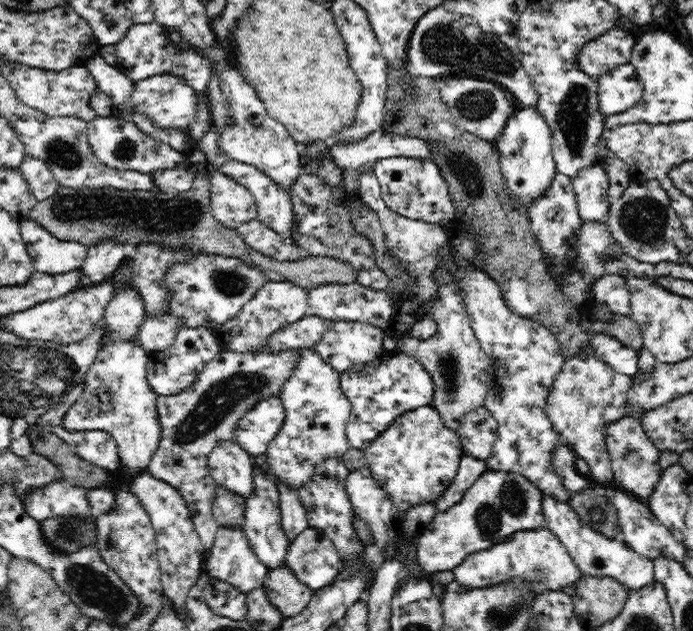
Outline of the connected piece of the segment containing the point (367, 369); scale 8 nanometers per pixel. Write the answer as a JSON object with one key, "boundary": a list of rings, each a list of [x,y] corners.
{"boundary":[[[402,352],[384,353],[366,364],[357,364],[342,371],[340,387],[352,408],[345,433],[351,448],[358,450],[368,448],[372,440],[387,431],[406,412],[430,406],[436,393],[435,380],[424,365]]]}

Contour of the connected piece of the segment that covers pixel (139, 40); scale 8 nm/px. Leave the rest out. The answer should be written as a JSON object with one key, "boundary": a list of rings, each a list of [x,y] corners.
{"boundary":[[[155,20],[150,24],[136,24],[128,29],[124,38],[115,44],[116,64],[133,83],[138,80],[146,80],[148,76],[160,76],[160,74],[173,74],[179,76],[182,81],[190,85],[196,92],[204,93],[207,90],[207,82],[212,74],[212,64],[203,56],[191,49],[178,49],[166,35],[166,29]]]}

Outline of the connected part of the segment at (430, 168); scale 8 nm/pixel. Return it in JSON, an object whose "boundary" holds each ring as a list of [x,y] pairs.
{"boundary":[[[389,157],[376,161],[372,172],[380,182],[383,202],[393,212],[414,220],[438,224],[446,229],[454,219],[455,207],[450,198],[448,184],[434,160]]]}

